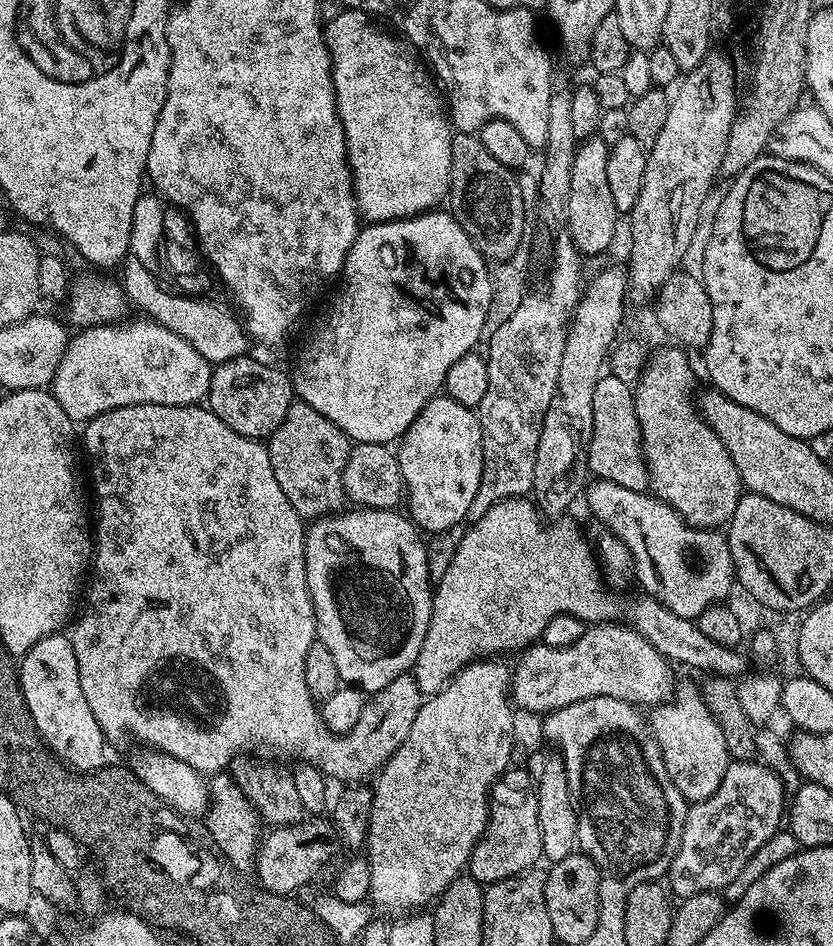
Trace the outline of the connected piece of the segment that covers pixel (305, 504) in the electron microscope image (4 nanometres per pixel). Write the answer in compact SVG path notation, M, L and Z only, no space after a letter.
M293 402L278 430L268 437L266 447L282 494L286 494L290 506L294 506L305 521L319 520L321 516L333 515L345 507L344 471L353 445L348 435L338 430L330 418L318 414L314 406Z

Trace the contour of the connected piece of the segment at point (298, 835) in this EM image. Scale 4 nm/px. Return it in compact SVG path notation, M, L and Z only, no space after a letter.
M308 818L299 824L273 827L269 831L272 833L261 839L256 850L254 873L260 887L279 896L292 896L299 888L306 887L332 856L328 830L330 834L329 821L324 818Z

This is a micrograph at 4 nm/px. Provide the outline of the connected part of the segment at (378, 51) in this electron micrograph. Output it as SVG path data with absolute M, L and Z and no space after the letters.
M340 10L337 13L329 24L327 21L324 41L332 59L336 109L346 138L356 210L365 221L373 224L405 220L431 212L443 196L445 199L449 195L452 182L450 146L454 129L445 101L438 95L437 81L430 75L421 57L403 39L397 38L391 31L383 32L376 25L379 23L374 22L367 12Z

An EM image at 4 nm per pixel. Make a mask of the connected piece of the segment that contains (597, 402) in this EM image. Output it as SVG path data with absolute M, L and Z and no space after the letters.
M610 374L601 375L600 381L594 386L594 430L588 447L588 471L595 479L618 482L618 486L626 486L626 490L648 492L650 488L644 447L640 445L640 427L633 385L621 382Z

